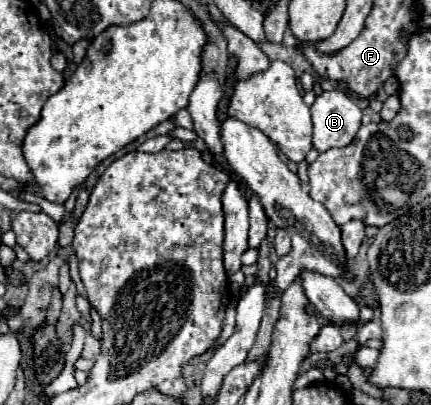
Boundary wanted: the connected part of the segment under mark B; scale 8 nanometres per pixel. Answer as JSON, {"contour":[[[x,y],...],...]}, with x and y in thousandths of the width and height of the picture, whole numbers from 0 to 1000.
{"contour":[[[789,222],[752,227],[738,237],[719,277],[729,301],[724,356],[738,375],[812,356],[840,296],[840,272],[807,232]]]}

